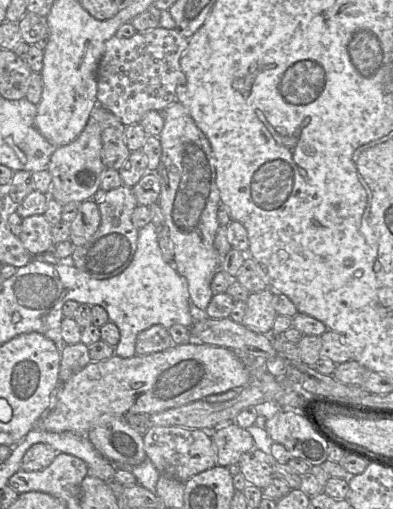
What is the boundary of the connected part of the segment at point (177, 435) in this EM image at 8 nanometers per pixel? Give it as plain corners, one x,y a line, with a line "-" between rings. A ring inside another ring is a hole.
151,426
143,437
147,458
162,476
185,483
191,477
217,465
211,432
183,426

